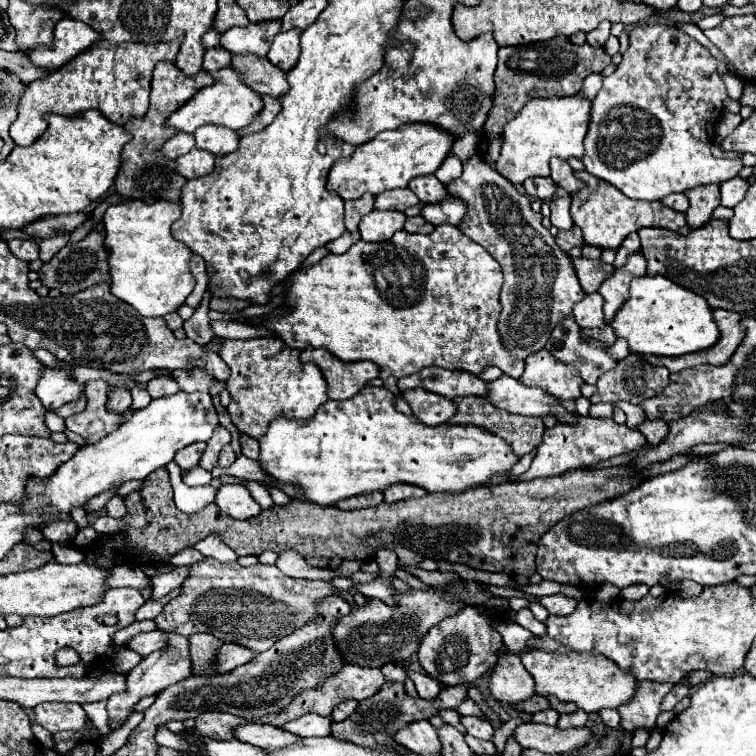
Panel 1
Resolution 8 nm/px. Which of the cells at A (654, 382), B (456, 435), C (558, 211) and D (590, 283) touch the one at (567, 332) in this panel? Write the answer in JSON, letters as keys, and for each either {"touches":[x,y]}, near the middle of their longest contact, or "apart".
{"A":{"touches":[606,372]},"B":"apart","C":"apart","D":"apart"}

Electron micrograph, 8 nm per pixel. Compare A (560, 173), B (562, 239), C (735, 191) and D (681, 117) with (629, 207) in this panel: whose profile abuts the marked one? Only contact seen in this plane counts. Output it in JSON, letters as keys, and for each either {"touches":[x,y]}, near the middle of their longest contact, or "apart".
{"A":{"touches":[581,180]},"B":{"touches":[581,232]},"C":"apart","D":{"touches":[619,188]}}

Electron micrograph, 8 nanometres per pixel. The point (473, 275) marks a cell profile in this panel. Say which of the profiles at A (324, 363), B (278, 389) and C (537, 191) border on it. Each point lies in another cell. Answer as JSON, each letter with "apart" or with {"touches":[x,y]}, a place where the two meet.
{"A":{"touches":[344,360]},"B":{"touches":[287,344]},"C":"apart"}

